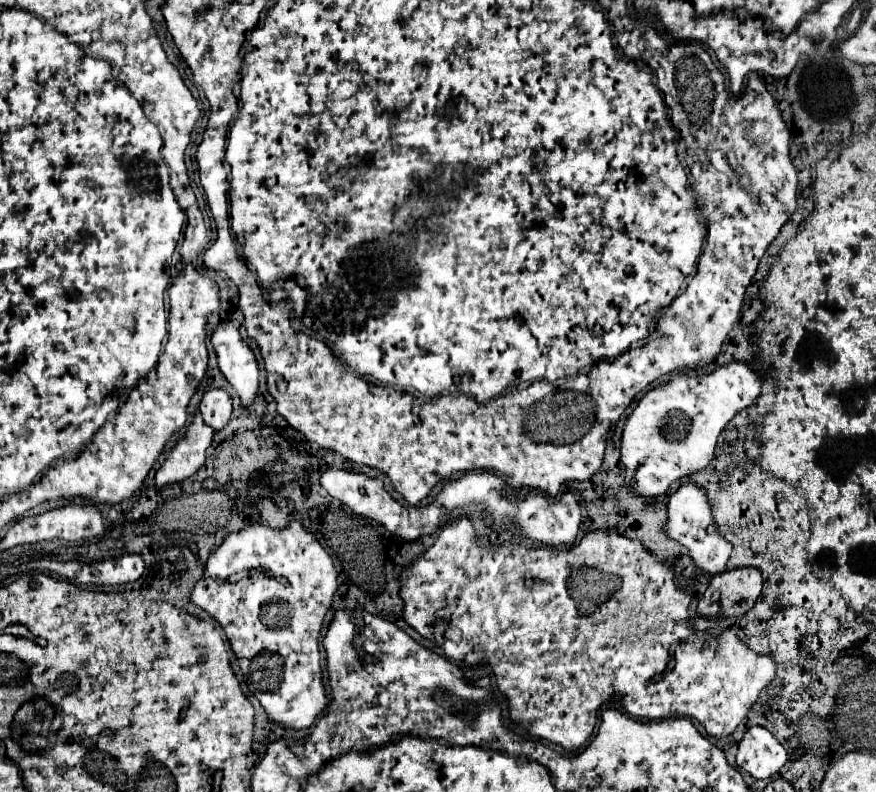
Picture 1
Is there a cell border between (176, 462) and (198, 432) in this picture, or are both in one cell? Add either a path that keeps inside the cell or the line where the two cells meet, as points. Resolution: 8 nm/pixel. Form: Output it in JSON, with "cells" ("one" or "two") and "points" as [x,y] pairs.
{"cells":"one","points":[[185,448]]}

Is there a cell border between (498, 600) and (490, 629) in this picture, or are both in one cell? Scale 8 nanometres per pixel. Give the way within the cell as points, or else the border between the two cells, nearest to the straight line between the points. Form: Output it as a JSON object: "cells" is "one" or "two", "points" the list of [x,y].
{"cells":"one","points":[[488,619]]}

